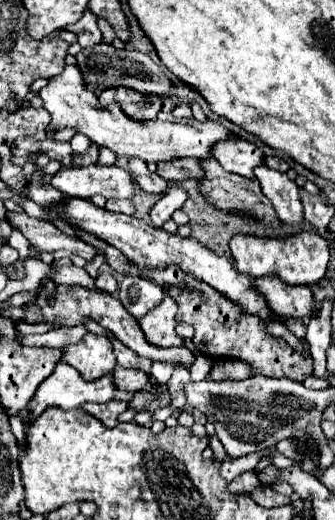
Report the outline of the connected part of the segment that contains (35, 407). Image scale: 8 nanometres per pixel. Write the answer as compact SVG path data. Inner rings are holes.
M64 361L56 363L56 369L52 371L52 375L48 379L42 381L42 385L38 387L34 399L28 403L28 407L20 413L20 417L24 419L24 423L28 423L28 419L40 415L42 411L46 411L48 407L56 405L62 409L74 409L80 407L86 401L96 401L96 403L106 403L110 399L114 399L118 393L118 387L114 387L114 375L102 375L102 379L94 379L94 381L86 381L78 375L78 371L74 367L70 367Z

